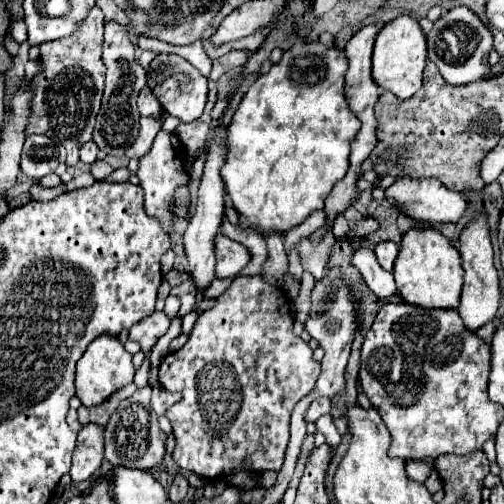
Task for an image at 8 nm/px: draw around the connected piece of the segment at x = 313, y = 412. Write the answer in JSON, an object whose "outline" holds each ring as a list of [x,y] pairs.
{"outline":[[[319,397],[319,399],[315,399],[311,405],[309,405],[309,409],[305,411],[305,421],[309,423],[309,421],[317,421],[321,415],[325,415],[325,413],[329,413],[331,411],[331,401],[327,399],[327,397]]]}

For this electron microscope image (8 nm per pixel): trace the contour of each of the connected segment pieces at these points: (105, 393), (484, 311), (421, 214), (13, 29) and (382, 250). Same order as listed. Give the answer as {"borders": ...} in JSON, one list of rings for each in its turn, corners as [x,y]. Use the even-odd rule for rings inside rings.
{"borders":[[[[97,337],[87,347],[85,355],[79,359],[77,377],[75,377],[75,387],[77,387],[75,395],[79,397],[79,401],[81,401],[83,407],[101,405],[115,391],[119,391],[125,385],[133,383],[133,375],[135,375],[135,367],[131,363],[131,353],[127,353],[123,349],[123,345],[119,343],[119,339],[117,337]]],[[[479,213],[473,223],[467,225],[467,229],[461,233],[461,261],[465,269],[465,283],[463,283],[463,293],[461,293],[461,305],[459,305],[459,315],[463,319],[465,329],[477,331],[485,323],[495,319],[495,313],[499,309],[501,301],[501,291],[499,291],[499,279],[497,271],[493,267],[493,249],[489,241],[489,227],[485,221],[485,215]]],[[[401,177],[391,187],[385,189],[385,195],[395,197],[395,201],[401,205],[401,209],[407,211],[409,217],[415,217],[427,223],[457,223],[467,209],[467,197],[463,193],[447,189],[439,179]]],[[[21,19],[13,21],[13,23],[11,23],[11,27],[9,27],[9,35],[11,35],[17,43],[27,41],[27,27],[25,27],[25,23],[23,23]]],[[[383,241],[379,245],[375,245],[375,255],[379,259],[379,265],[385,269],[385,271],[393,271],[393,263],[395,263],[395,257],[397,257],[397,243],[393,241]]]]}

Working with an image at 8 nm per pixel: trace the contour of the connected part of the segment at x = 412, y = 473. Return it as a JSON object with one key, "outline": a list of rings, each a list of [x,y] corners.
{"outline":[[[409,461],[407,463],[407,475],[413,481],[425,483],[425,479],[431,475],[431,471],[433,471],[433,465],[429,465],[429,463],[423,463],[423,461]]]}

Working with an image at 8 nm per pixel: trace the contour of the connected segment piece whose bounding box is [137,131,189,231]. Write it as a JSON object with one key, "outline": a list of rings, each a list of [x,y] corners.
{"outline":[[[167,131],[157,133],[149,153],[145,157],[141,157],[141,161],[139,161],[137,177],[139,177],[141,187],[145,191],[145,211],[147,211],[147,215],[157,217],[161,221],[163,229],[169,231],[171,221],[175,219],[175,215],[169,209],[173,205],[175,189],[189,181],[189,175],[185,171],[185,151],[183,151],[183,145],[181,145],[181,141],[175,133],[167,133]]]}

